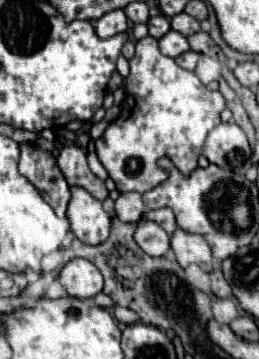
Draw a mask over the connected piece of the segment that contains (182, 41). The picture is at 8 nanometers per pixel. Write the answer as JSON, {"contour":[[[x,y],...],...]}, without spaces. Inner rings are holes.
{"contour":[[[170,30],[170,34],[166,34],[166,36],[160,40],[160,50],[162,50],[162,54],[166,54],[166,56],[170,56],[170,58],[176,58],[176,56],[180,56],[180,54],[192,50],[192,48],[190,48],[186,36]]]}

